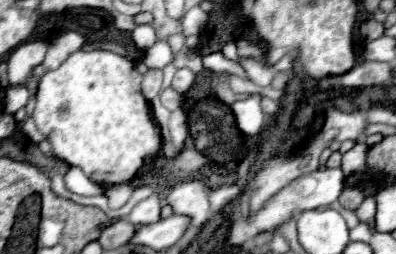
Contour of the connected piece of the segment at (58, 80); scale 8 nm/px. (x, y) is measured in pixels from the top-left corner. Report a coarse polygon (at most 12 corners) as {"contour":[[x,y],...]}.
{"contour":[[74,52],[42,76],[54,156],[122,184],[162,150],[136,64]]}

